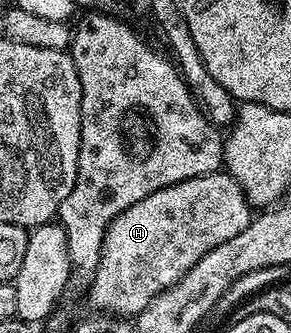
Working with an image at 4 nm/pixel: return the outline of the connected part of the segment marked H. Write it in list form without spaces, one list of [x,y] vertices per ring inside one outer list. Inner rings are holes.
[[[227,172],[203,174],[155,190],[108,223],[100,259],[90,274],[89,304],[113,316],[142,313],[155,294],[186,276],[206,252],[238,236],[253,217],[254,210],[244,190]]]

